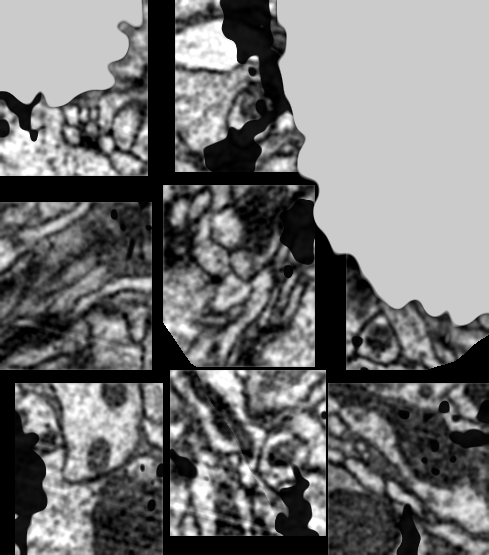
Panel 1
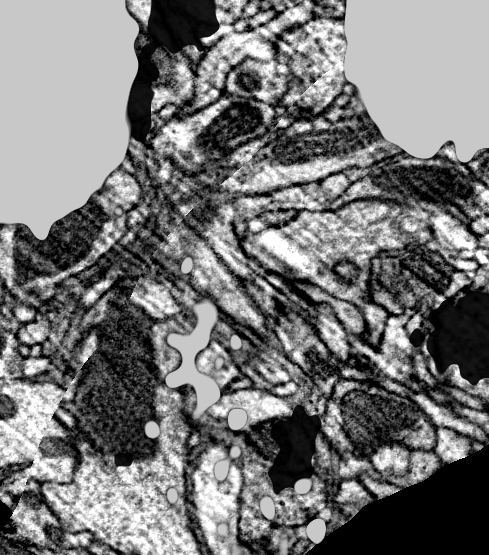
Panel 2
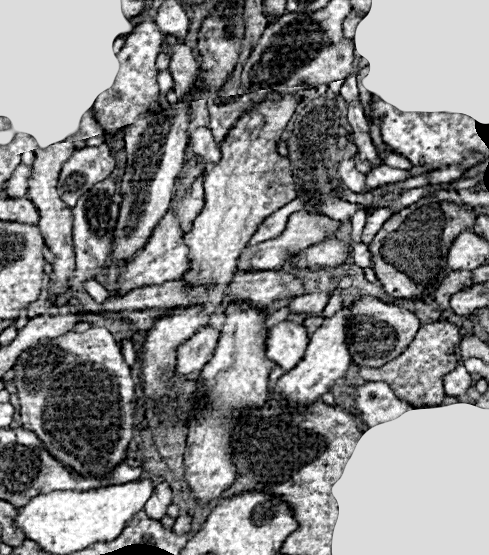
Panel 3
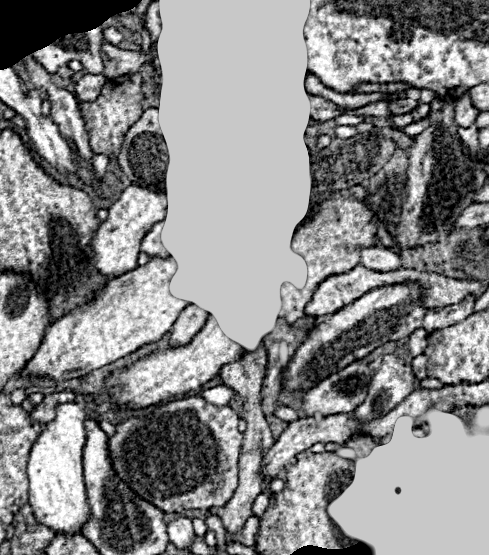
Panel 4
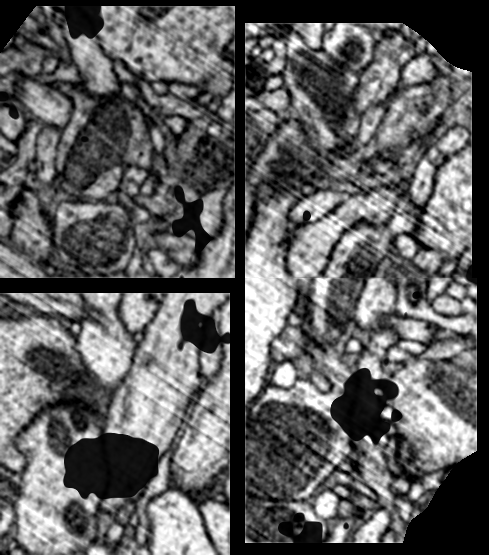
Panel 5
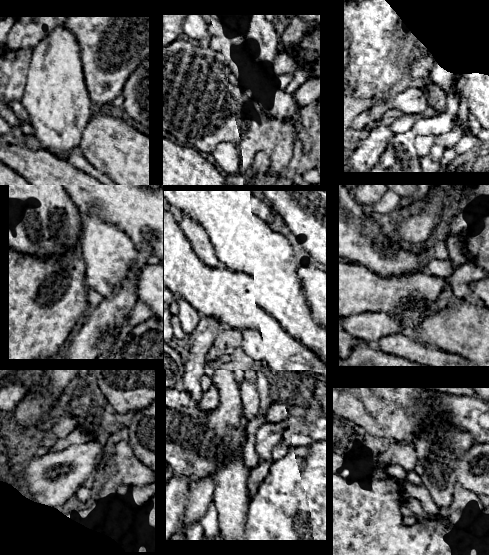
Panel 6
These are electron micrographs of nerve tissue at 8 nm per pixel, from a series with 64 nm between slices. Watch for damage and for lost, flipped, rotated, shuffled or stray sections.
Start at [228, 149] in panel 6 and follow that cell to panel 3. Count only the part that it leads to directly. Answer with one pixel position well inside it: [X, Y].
[127, 351]

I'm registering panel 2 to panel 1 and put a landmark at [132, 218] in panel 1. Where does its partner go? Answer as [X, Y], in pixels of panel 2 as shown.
[188, 197]

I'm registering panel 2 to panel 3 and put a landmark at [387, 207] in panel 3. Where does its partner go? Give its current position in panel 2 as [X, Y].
[386, 377]

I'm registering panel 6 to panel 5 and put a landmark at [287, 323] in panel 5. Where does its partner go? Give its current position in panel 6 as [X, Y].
[266, 220]

